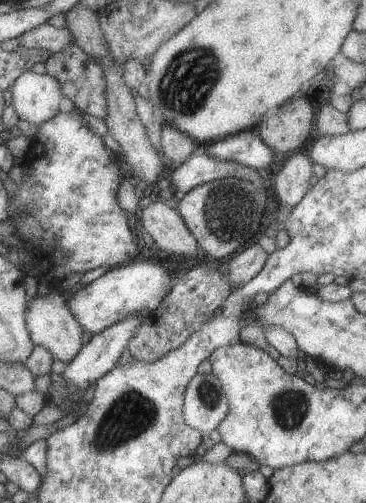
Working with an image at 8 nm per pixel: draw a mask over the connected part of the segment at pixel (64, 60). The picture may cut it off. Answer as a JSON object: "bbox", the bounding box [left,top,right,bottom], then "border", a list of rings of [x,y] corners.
{"bbox":[45,42,109,120],"border":[[[74,42],[65,46],[62,50],[52,53],[45,60],[45,67],[46,74],[58,80],[63,94],[74,102],[76,110],[79,110],[82,114],[86,113],[105,120],[109,106],[105,96],[105,74],[100,61],[87,55],[87,52],[84,52],[84,49]]]}

